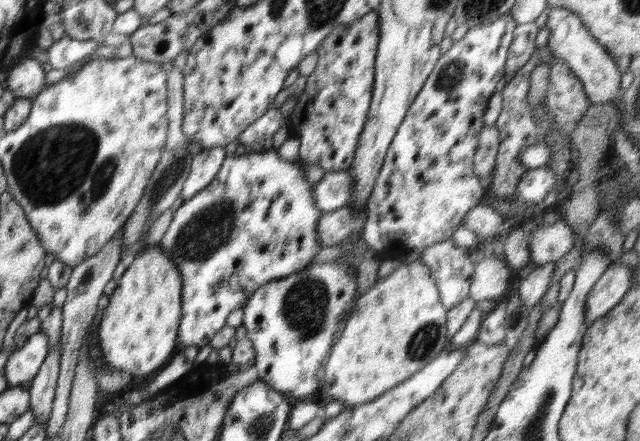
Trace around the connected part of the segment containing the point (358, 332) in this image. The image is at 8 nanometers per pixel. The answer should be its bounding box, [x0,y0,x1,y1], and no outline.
[321,261,449,405]

